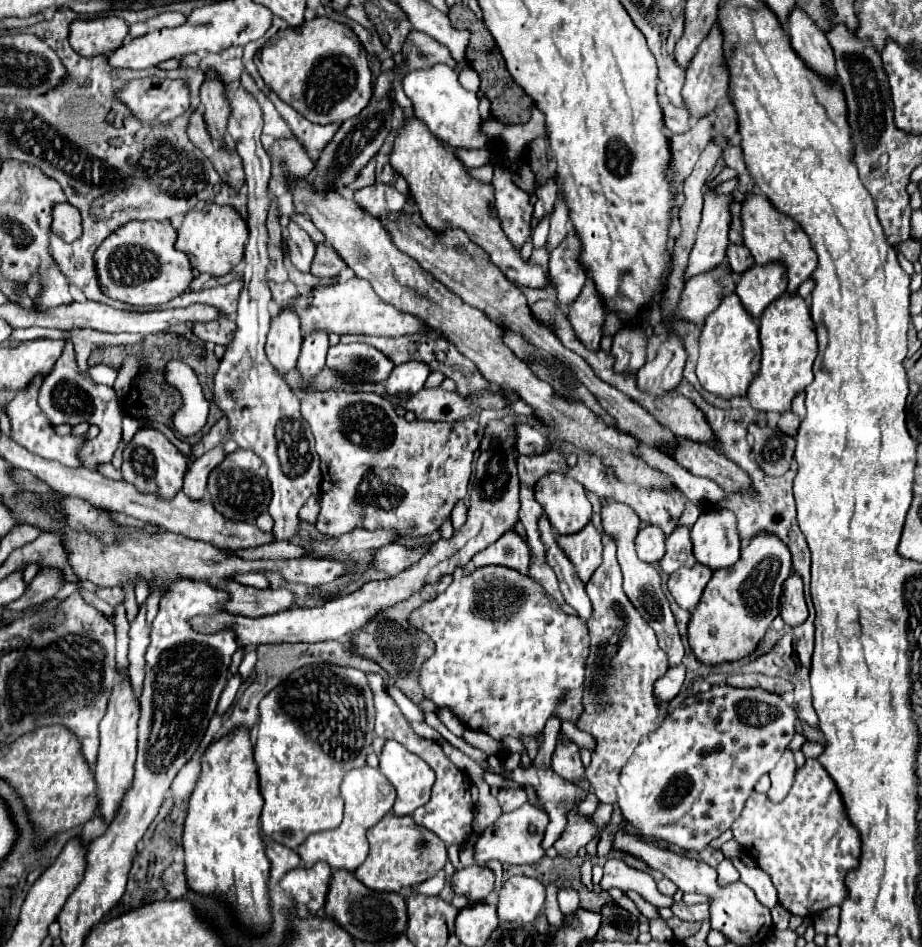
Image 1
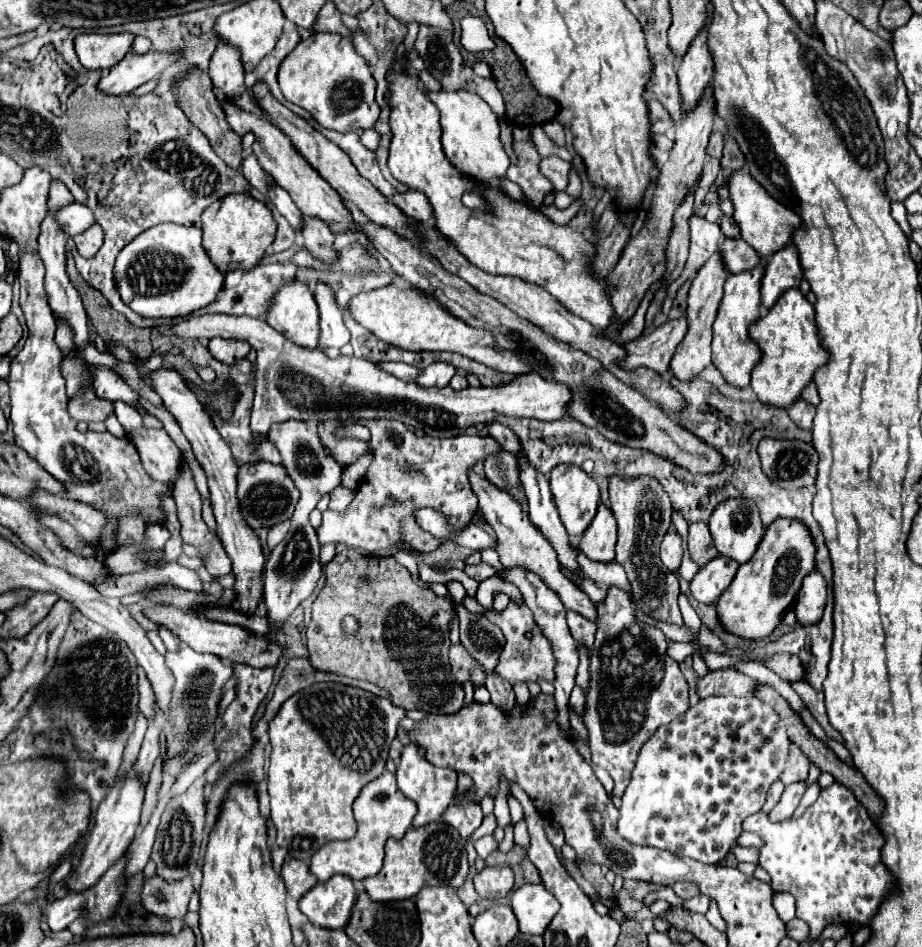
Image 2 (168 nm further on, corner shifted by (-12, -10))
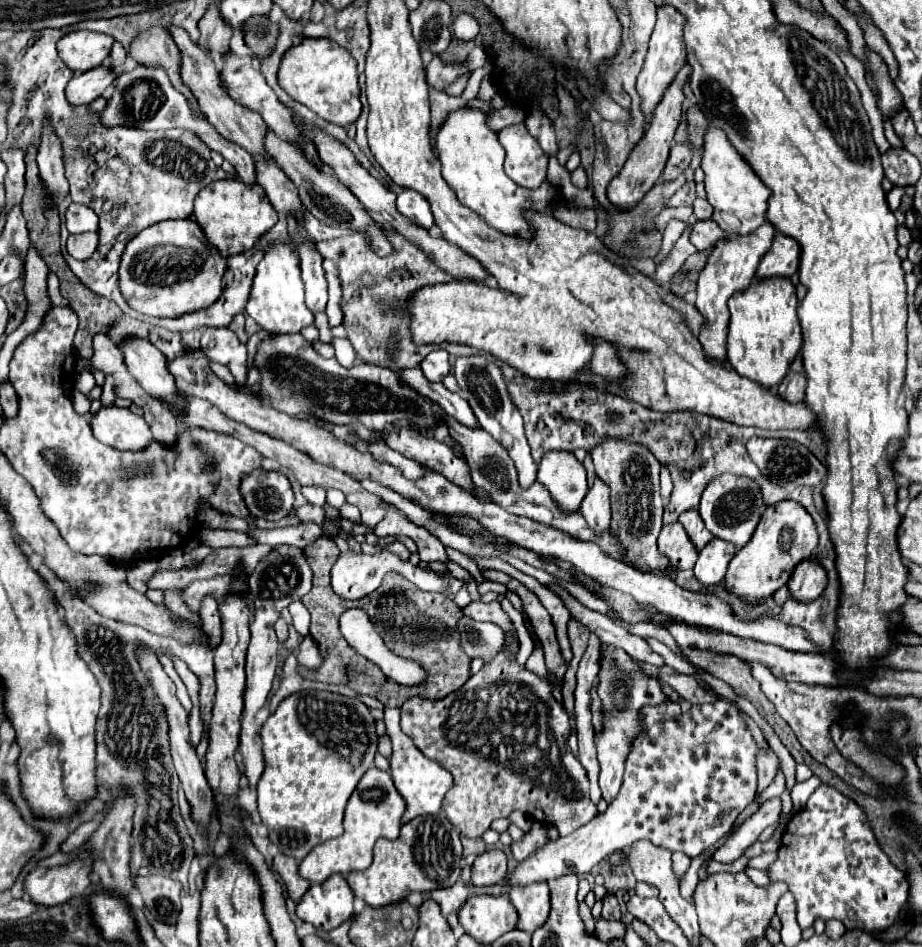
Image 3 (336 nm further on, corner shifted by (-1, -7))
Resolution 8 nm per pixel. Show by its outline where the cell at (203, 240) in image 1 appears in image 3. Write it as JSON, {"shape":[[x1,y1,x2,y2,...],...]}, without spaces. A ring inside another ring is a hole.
{"shape":[[235,179,215,181,207,185,207,189,201,189,199,197,195,197,193,215,199,227,203,229,207,241,215,249,219,249,223,257,231,257,253,249,255,243,277,223,277,213,273,205,267,201,267,195,263,193,261,185,247,187]]}

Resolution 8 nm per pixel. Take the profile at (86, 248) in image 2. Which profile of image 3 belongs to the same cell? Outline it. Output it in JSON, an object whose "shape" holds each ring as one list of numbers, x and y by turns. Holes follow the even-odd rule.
{"shape":[[81,233,81,235,69,235,67,239,67,251,75,259,87,259,93,255,97,247,97,233]]}

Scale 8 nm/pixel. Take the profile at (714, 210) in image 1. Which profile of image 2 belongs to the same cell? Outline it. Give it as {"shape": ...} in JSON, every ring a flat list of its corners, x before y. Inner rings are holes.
{"shape":[[716,252,696,274,690,292,688,292,688,312,686,312,686,320,688,320,688,332,684,336,684,340,678,344,676,354,672,358,670,370,674,372,674,376,678,380,692,380,696,374,700,374,708,364,710,364,710,342,712,342,712,322,716,318,716,310,720,306,722,300,722,286,726,280,728,272,722,264,720,254]]}

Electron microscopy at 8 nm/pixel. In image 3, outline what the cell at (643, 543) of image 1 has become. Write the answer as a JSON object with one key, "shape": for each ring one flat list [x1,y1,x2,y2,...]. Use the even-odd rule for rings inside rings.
{"shape":[[681,523,663,525,657,539,657,547,659,553,669,559,669,565,673,569,693,569,697,549,691,545]]}

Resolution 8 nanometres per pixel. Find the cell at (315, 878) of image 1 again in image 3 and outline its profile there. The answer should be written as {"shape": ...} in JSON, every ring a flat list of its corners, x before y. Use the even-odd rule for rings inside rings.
{"shape":[[331,875,323,883,313,883,311,889,307,889,307,893,303,895,303,901,297,901,295,913,299,919,315,925,315,929,331,931,339,927,343,921,347,921,353,915,353,891,347,879,343,875]]}

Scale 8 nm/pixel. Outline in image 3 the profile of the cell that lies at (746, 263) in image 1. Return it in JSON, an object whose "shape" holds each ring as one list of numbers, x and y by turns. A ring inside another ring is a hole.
{"shape":[[713,219,697,221,691,231,691,243,699,251,711,251,717,245,717,241,721,241,725,237,727,237,727,233]]}

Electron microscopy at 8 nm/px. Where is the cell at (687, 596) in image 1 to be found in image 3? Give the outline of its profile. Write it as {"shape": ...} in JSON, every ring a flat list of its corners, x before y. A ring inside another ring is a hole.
{"shape":[[715,537,697,555,697,563,693,567,693,573,695,573,697,581,701,585,705,585,705,587,719,585,723,581,723,577,725,577,725,571,727,571,729,561,735,557,735,553,737,553,737,549,731,543,719,541]]}

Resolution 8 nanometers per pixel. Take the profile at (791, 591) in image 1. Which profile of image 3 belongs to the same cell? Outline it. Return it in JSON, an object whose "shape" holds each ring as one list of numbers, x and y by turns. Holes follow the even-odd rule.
{"shape":[[815,559,801,561,795,567,795,571,787,583,791,599,795,599,797,603,815,601,823,593,825,585,827,585,827,573,823,567,819,567,819,563]]}

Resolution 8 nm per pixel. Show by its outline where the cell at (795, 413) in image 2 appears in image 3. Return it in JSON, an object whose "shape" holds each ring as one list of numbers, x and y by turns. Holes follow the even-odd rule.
{"shape":[[789,373,783,379,783,385,779,385,777,393,787,403,801,403,805,399,805,377,799,373]]}

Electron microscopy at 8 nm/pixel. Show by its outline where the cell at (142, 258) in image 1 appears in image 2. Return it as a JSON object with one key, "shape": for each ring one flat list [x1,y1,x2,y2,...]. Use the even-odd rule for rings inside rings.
{"shape":[[174,222,148,228,126,244,116,260,114,274,124,304,146,318,188,316,212,304,224,286,224,272,202,248,202,230]]}

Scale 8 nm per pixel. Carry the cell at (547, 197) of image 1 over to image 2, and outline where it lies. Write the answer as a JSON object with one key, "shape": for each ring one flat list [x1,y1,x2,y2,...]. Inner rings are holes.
{"shape":[[548,156,540,162,540,170,554,184,554,190,564,190,566,188,570,162,562,160,560,156]]}

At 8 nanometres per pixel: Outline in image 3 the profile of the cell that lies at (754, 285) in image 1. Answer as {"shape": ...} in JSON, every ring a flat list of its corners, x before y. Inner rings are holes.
{"shape":[[777,233,773,239,771,249,761,259,755,279,767,279,767,277,791,277,799,267,799,245,791,241,789,237]]}

